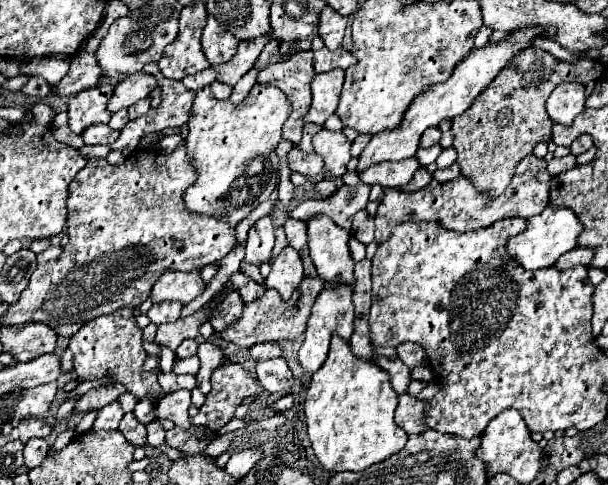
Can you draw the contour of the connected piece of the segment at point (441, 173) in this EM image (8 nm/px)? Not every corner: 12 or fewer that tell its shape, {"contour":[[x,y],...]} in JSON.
{"contour":[[458,164],[436,170],[438,182],[448,182],[460,176]]}

